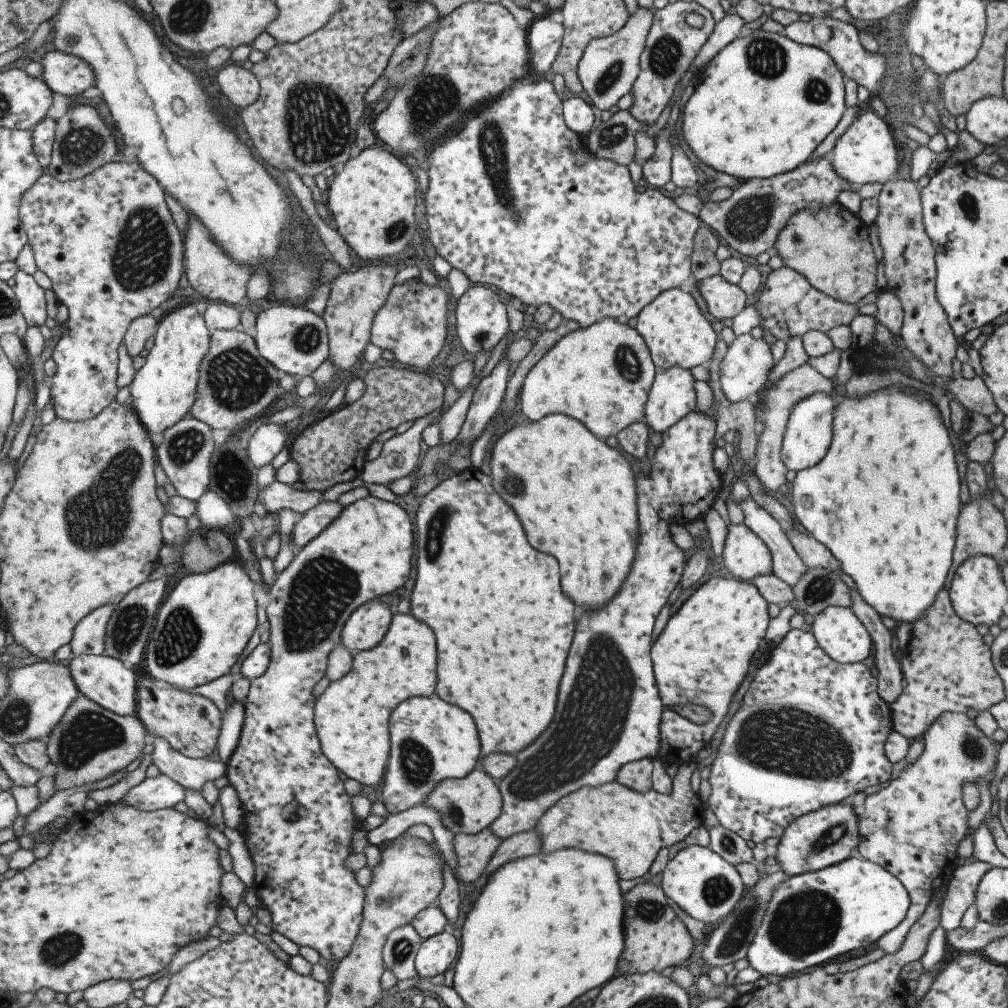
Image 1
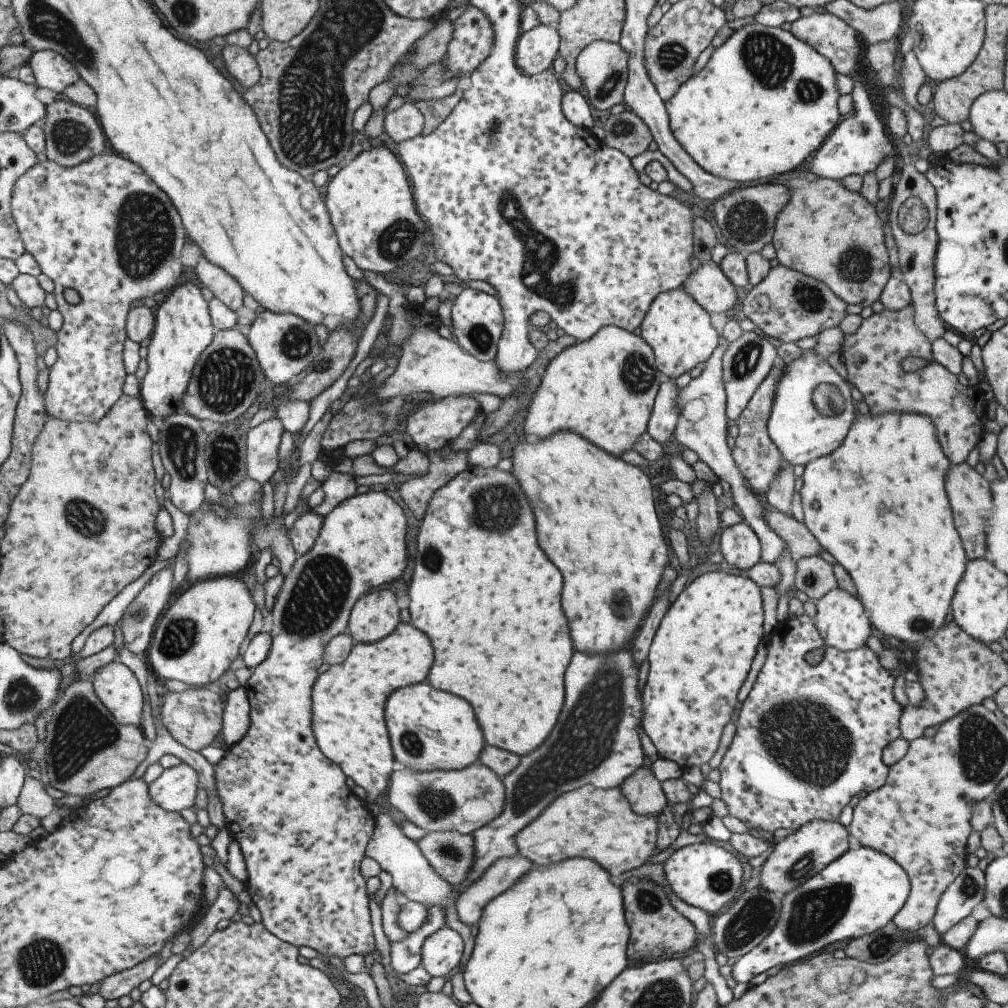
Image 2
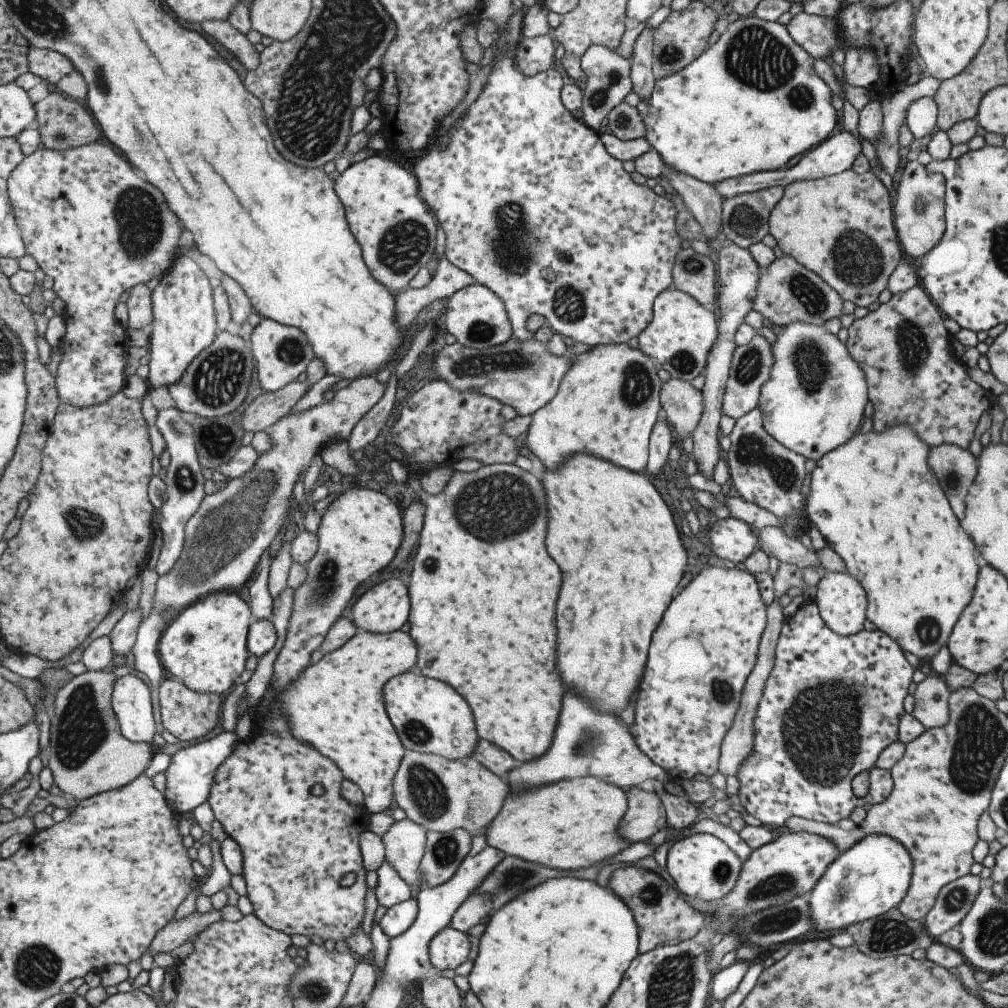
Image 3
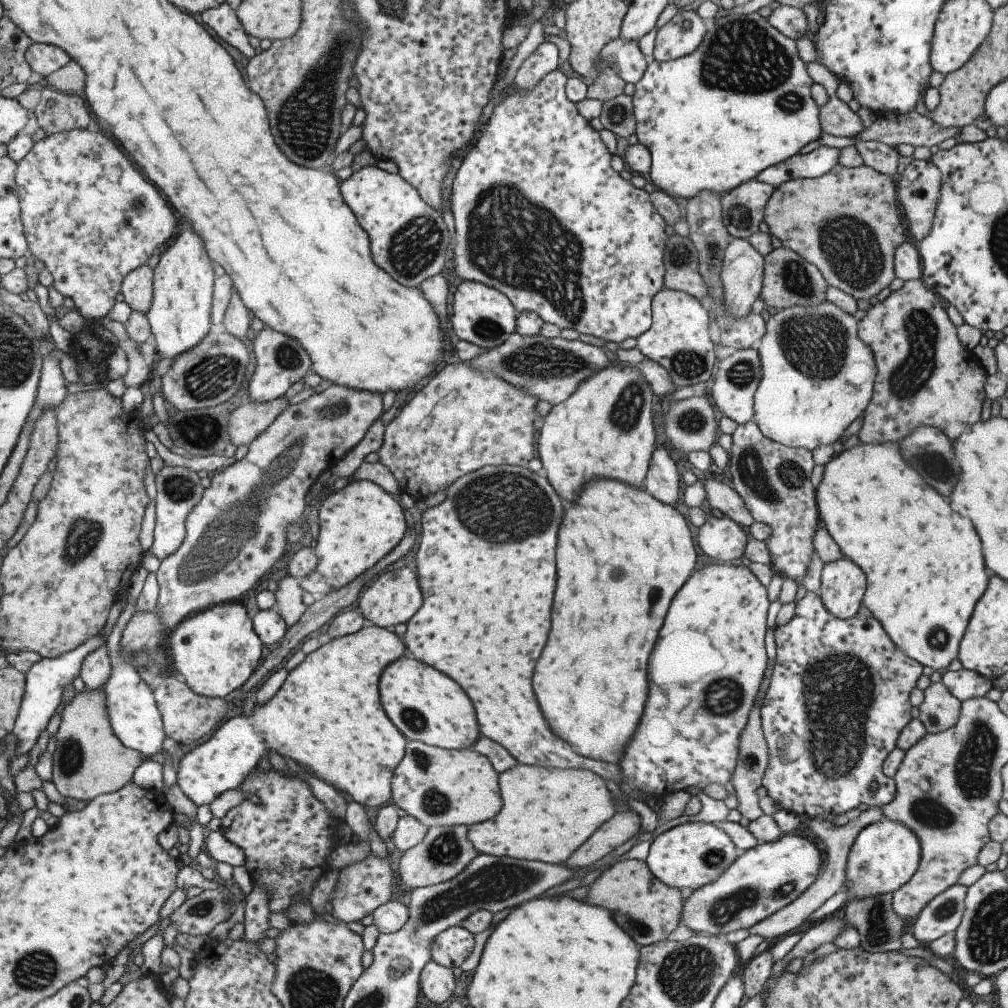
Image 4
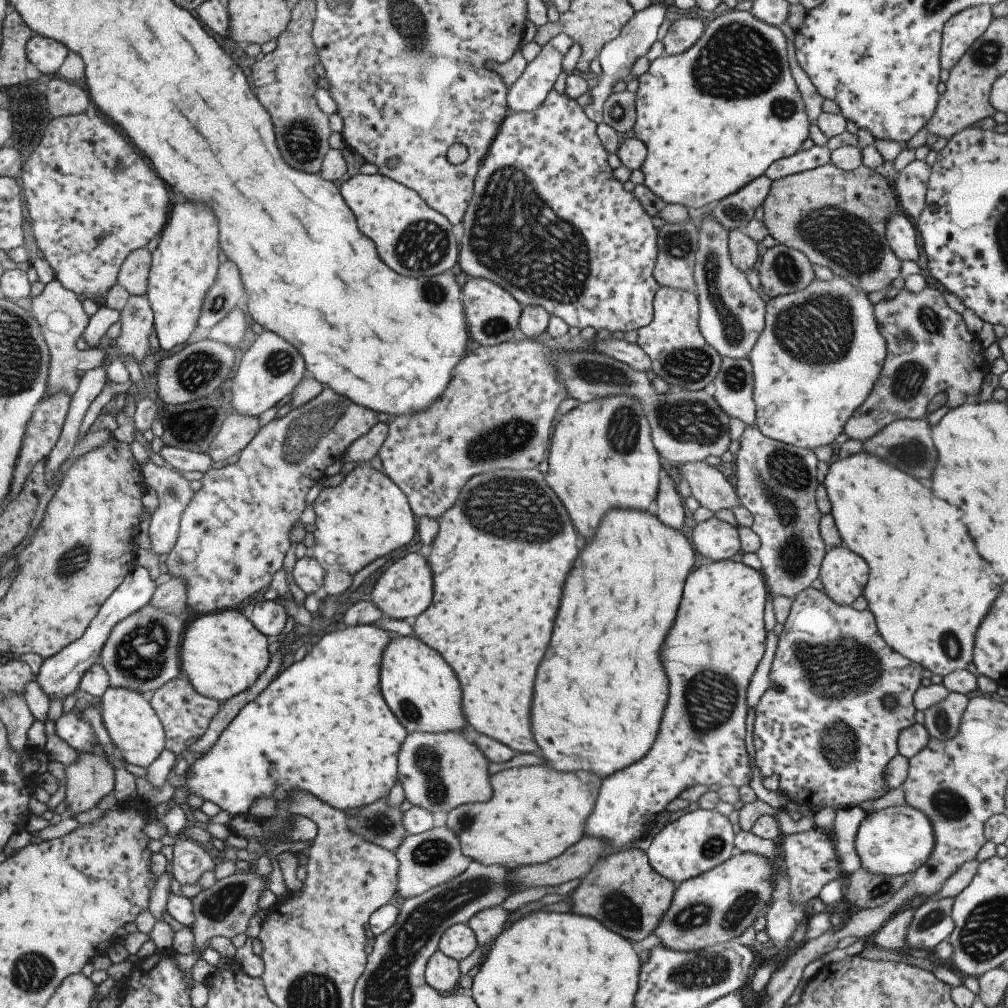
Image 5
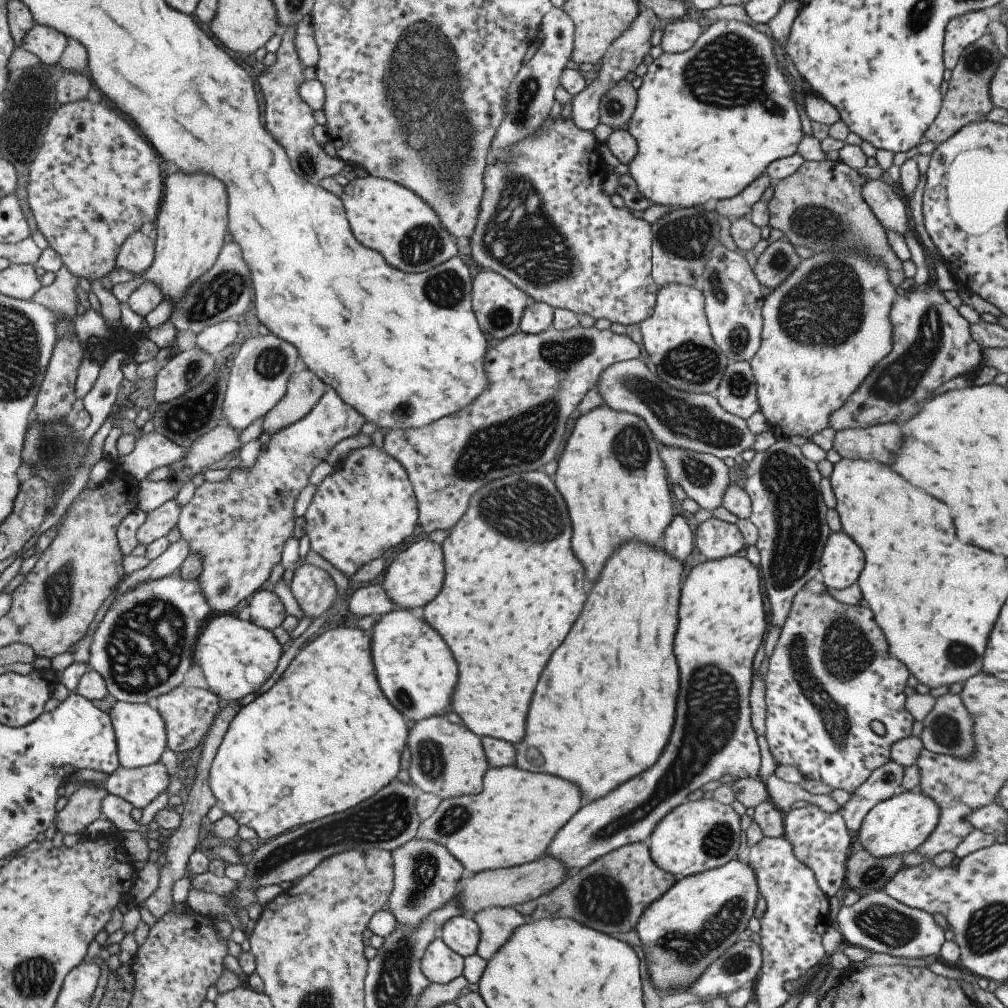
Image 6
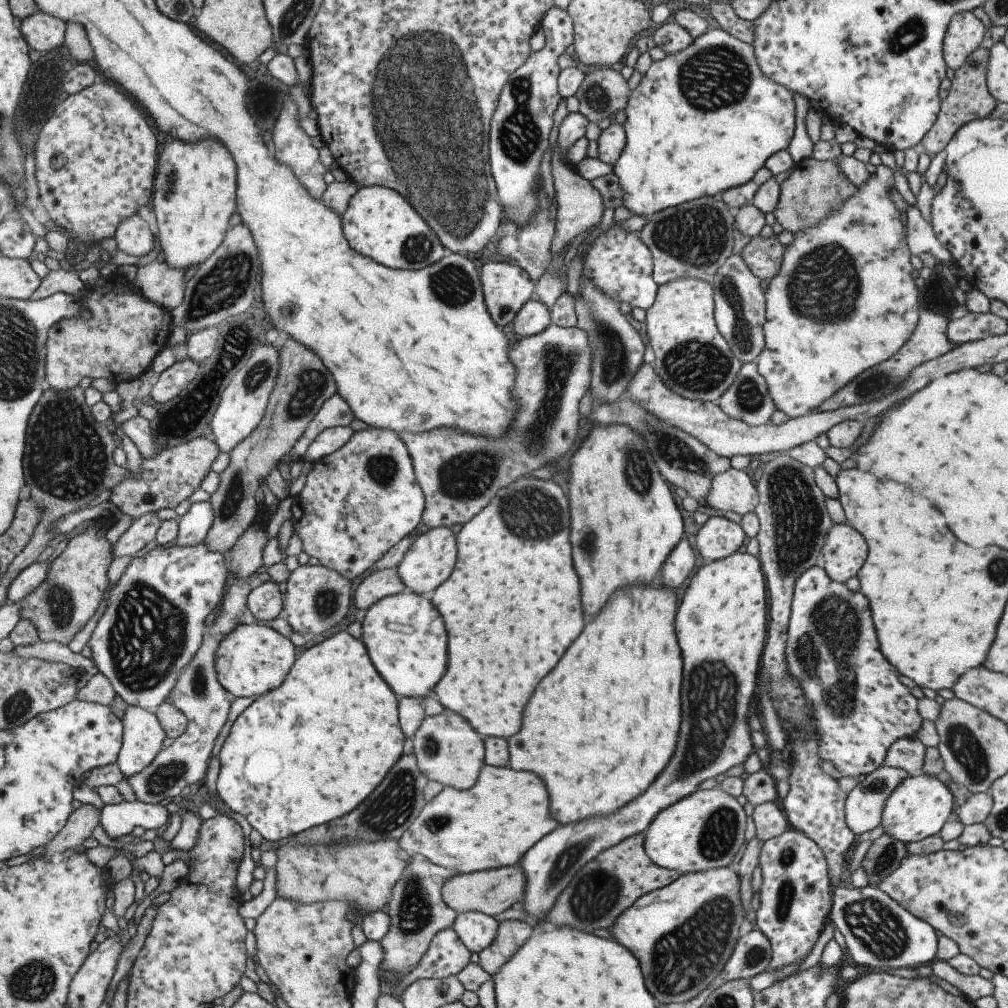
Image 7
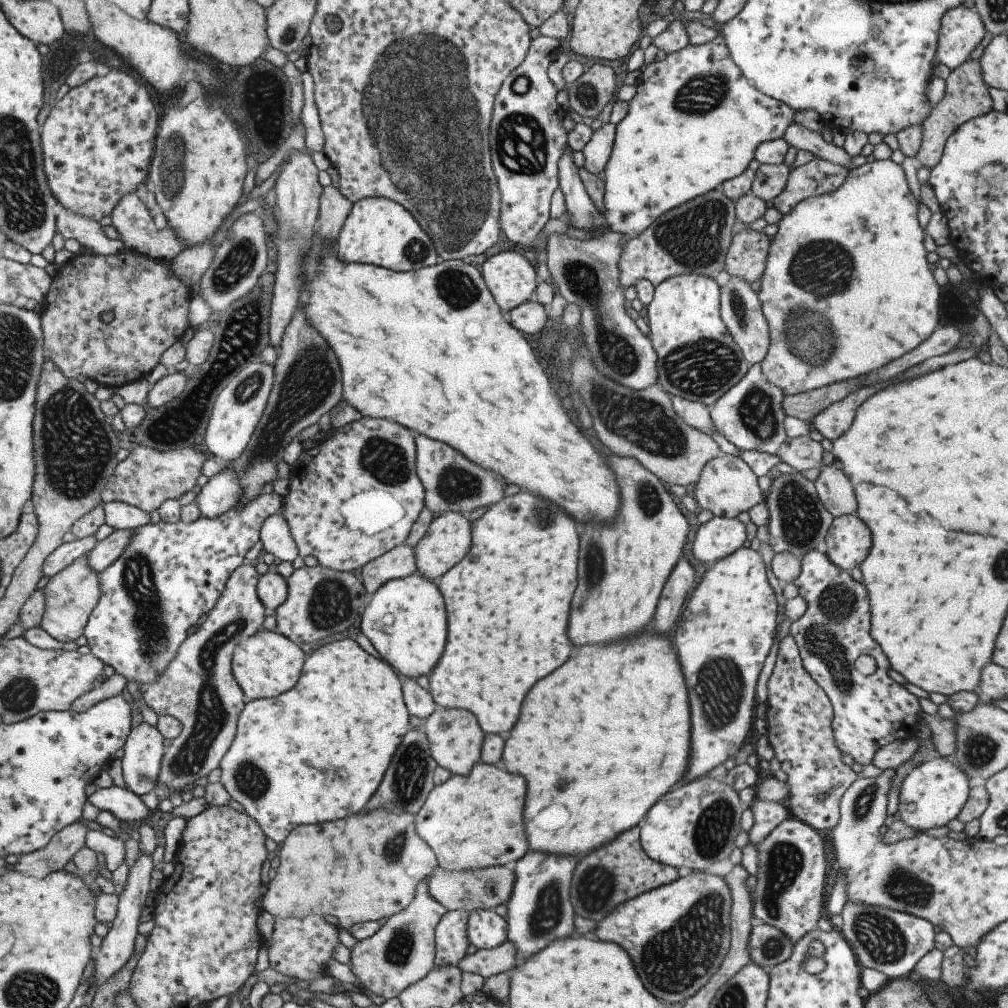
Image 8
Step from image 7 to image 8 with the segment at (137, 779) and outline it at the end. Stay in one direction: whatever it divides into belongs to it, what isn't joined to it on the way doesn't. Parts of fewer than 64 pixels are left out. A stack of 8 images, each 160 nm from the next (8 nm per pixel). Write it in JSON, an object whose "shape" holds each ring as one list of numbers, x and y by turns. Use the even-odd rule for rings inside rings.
{"shape":[[247,562,235,568,225,581,221,596,205,616,201,626,185,637,173,660,169,661,167,668,162,670,153,683,139,687,141,700,149,708,157,715,171,715,182,726,181,732,171,739,167,751,162,754,155,791,158,786,165,786,167,792,171,793,180,793,184,789,191,788,194,782,205,778,209,772,218,767,221,757,230,747,239,713,246,703,245,696,230,671,232,652,241,639,255,634,255,631,261,628,263,618,268,613,256,595,258,576,254,567]]}

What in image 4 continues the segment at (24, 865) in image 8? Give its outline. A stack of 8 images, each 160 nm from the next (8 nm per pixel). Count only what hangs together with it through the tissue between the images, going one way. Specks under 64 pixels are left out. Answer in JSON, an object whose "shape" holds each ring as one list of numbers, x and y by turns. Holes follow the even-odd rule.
{"shape":[[84,688,75,692,60,714,54,734,50,781,62,797,87,802,100,794,115,792,132,780,133,772,145,760,140,752,127,748,115,736,108,721,102,688]]}

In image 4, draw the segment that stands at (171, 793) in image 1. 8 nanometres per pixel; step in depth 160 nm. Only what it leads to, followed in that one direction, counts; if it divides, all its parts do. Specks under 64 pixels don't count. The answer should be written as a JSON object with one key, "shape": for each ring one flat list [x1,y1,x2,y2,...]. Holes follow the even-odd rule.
{"shape":[[375,625,360,628,357,632,350,635,330,639,326,644,322,644,315,651,305,655,303,661,287,673,285,680,276,694,271,699,267,700,265,704,258,708,254,707,248,717,243,717,242,715,235,716,226,722,223,722,208,740,205,740,202,744,189,750,189,752,184,753,177,764,176,784,181,789,181,792,183,792,183,794,189,798,196,807,199,805,208,805,215,797,221,794,221,792,238,788,238,784,245,778,245,776,256,768,259,758,261,758,261,756,267,756,268,758,268,754,271,751,275,751,281,756,289,756,289,758,294,760,299,766,309,768,309,770,312,770,317,774,319,780,325,780,326,784,335,786,335,788,339,788,341,792,349,794,349,796,353,798,353,801,360,804,362,807,369,806,369,808,377,808,377,806,382,807,383,805,386,805,391,802,390,780,393,769,397,766,397,763,401,758,403,758,406,738,397,730,397,728,395,728,395,726,393,726,393,723,385,714,380,703,378,682,384,668,387,667,389,663,392,663,394,660,405,655,407,655,407,650,397,635,383,627,376,627]]}

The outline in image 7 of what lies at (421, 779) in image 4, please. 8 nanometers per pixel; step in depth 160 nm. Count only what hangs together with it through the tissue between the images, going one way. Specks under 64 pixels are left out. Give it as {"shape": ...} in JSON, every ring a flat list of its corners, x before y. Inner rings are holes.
{"shape":[[443,709,438,715,423,717,413,735,411,748,417,770,427,781,458,791,470,789,485,764,482,736,476,733,465,719,447,709]]}

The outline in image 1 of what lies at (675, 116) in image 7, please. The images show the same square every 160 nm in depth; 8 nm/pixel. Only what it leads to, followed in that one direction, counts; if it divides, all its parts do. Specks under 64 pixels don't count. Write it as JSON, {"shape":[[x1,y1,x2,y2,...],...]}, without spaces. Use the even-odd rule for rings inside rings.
{"shape":[[760,28,747,31,733,39,729,44,726,44,721,50,718,50,717,54,702,70,702,73,698,75,692,94,683,105,679,105,681,113,679,114,678,121,676,121,679,133,683,136,683,140,685,140,685,144,690,148,691,152,697,157,697,160,717,172,729,174,729,176,734,176,742,181,747,179,766,179,793,170,803,161,810,158,811,152,815,150,815,147,839,122,845,108,842,76,842,72,824,50,796,43,789,40,786,36,763,31]]}

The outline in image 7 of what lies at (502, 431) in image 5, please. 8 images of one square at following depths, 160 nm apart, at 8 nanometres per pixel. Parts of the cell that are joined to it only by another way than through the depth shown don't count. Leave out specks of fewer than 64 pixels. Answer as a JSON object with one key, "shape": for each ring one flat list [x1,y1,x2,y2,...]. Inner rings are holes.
{"shape":[[550,324,533,336,513,342,506,355,508,362,514,366,510,396,518,407,505,436,487,438,453,428,399,434,424,496,420,521,427,528,450,528,466,523,499,488,506,487,535,468,541,468,549,460,563,456,575,442,580,421,577,404,590,385,592,350,586,332,577,325,558,327]]}

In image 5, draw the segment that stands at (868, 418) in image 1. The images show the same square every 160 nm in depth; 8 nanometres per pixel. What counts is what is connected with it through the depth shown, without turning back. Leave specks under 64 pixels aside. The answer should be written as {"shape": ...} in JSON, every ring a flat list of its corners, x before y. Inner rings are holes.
{"shape":[[858,453,840,460,835,458,828,466,829,471,825,476,825,480,823,480,822,486,830,503,831,518,833,518,837,533,841,536,842,545,845,544,845,547,849,548,851,552,861,556,869,566,869,580,863,584,861,595,867,601,867,610,874,616,877,630,883,640,901,657,920,664,922,668,926,668,932,674,939,674,939,676,944,677,954,670,964,669,972,657,974,632,982,616,986,613,987,606,995,600,995,596,999,592,999,586,1001,586,1001,580,991,570,991,566,985,564,983,558,979,558,979,554,975,552,975,544,973,544,971,536,967,534,965,524,959,520,957,508,949,506,945,500,937,500,929,492,927,486,923,486,915,478,907,476,905,472,897,470,895,466,891,466,889,462,885,462,885,460,881,460,881,458,873,456,873,454],[921,614,933,614,933,616,929,616,929,620,925,620,925,626,921,626]]}

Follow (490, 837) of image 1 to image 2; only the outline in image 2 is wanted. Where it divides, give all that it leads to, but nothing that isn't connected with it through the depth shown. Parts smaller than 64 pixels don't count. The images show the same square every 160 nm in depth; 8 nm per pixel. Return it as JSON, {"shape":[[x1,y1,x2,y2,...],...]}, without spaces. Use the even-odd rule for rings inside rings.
{"shape":[[435,831,427,833,417,846,433,870,449,884,459,885,472,871,475,856,472,834,462,835,455,831]]}

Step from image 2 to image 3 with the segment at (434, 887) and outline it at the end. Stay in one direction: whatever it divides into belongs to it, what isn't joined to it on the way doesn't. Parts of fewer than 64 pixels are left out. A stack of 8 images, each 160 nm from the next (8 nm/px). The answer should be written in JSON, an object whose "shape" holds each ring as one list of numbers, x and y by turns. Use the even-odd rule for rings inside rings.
{"shape":[[404,818,393,821,381,838,384,861,409,888,419,888,419,891,427,887,420,871,425,833,424,828]]}

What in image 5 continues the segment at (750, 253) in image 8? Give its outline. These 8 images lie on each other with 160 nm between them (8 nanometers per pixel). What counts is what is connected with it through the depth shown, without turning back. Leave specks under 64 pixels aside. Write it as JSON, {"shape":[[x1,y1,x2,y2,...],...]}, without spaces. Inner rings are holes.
{"shape":[[783,244,765,250,758,273,759,284,769,299,803,290,814,278,809,260]]}

